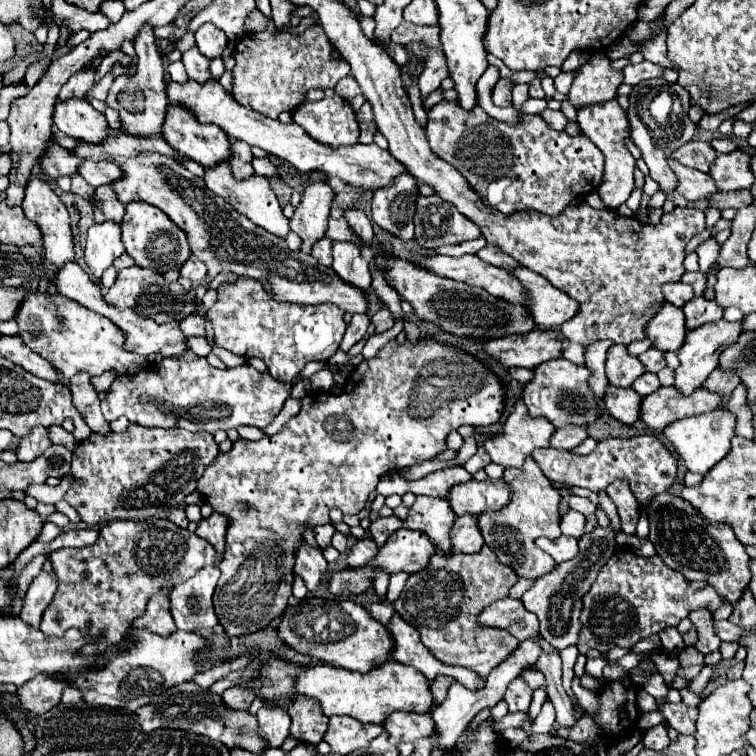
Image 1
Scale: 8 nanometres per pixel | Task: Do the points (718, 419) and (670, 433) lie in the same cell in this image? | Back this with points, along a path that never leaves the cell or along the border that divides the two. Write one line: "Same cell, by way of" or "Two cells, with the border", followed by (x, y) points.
Same cell, by way of (707, 420)

